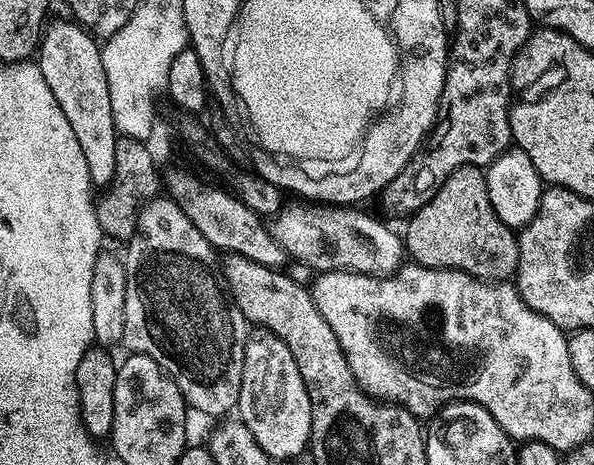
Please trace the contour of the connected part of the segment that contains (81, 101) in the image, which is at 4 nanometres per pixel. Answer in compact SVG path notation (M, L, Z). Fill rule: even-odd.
M73 19L65 20L51 20L43 28L42 40L38 42L36 64L44 75L44 83L48 83L48 91L52 91L60 111L64 111L64 119L68 119L68 127L72 127L72 135L76 135L76 143L80 143L80 152L84 154L84 163L88 163L88 175L95 190L102 191L114 179L116 143L119 139L114 116L112 115L112 95L110 94L108 65L104 60L104 53L102 57L101 51L98 50L99 42L91 37L77 21Z

